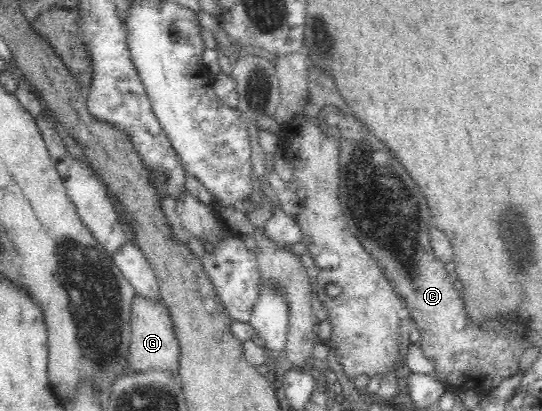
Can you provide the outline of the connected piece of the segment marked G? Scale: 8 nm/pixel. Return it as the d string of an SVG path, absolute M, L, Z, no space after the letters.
M135 294L131 305L131 343L128 349L129 370L146 372L147 370L171 370L177 378L180 347L176 338L169 309L162 298L149 300Z

